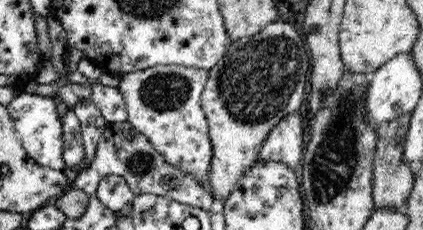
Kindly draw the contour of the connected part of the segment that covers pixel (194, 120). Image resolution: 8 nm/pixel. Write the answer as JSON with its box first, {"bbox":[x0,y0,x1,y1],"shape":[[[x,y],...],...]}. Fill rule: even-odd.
{"bbox":[117,65,213,191],"shape":[[[157,65],[125,74],[117,88],[127,107],[129,125],[148,138],[167,165],[176,166],[176,169],[188,173],[197,185],[204,186],[205,191],[212,191],[210,171],[213,147],[207,116],[201,106],[201,93],[208,79],[208,71],[204,69]]]}

